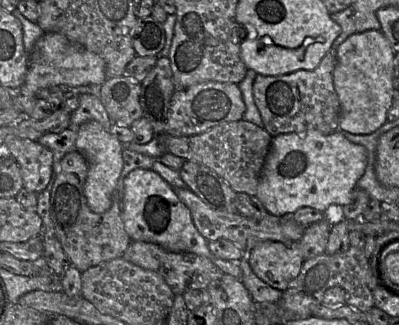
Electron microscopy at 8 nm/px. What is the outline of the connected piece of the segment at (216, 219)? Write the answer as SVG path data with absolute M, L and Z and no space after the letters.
M188 187L174 188L180 200L189 208L193 223L198 232L208 241L227 239L235 243L245 253L248 253L255 245L264 241L300 242L305 227L296 222L292 215L273 216L267 215L261 220L254 220L240 213L229 213L215 210L206 204Z

